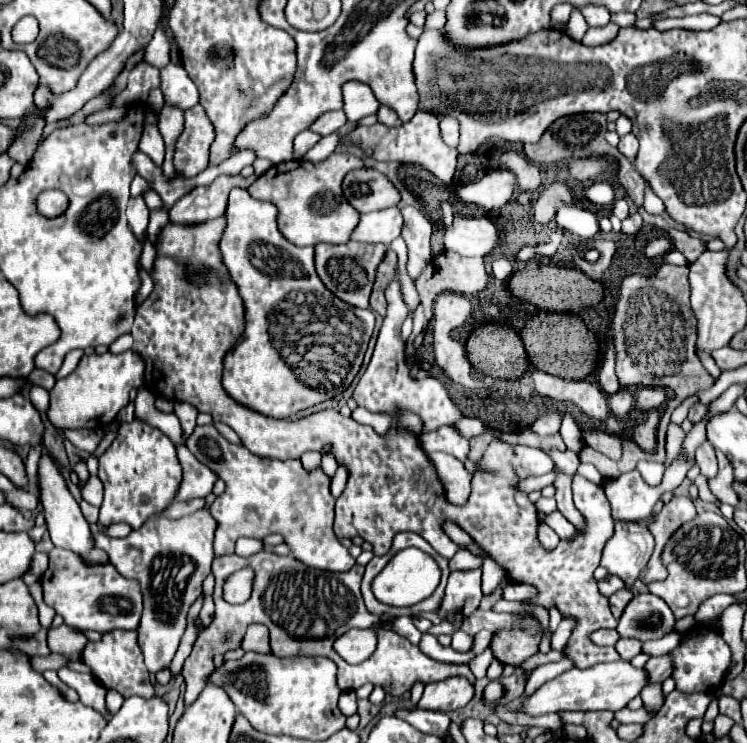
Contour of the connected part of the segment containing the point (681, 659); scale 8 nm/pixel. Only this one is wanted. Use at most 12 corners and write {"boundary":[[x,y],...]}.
{"boundary":[[719,629],[671,653],[681,693],[717,691],[731,665]]}

